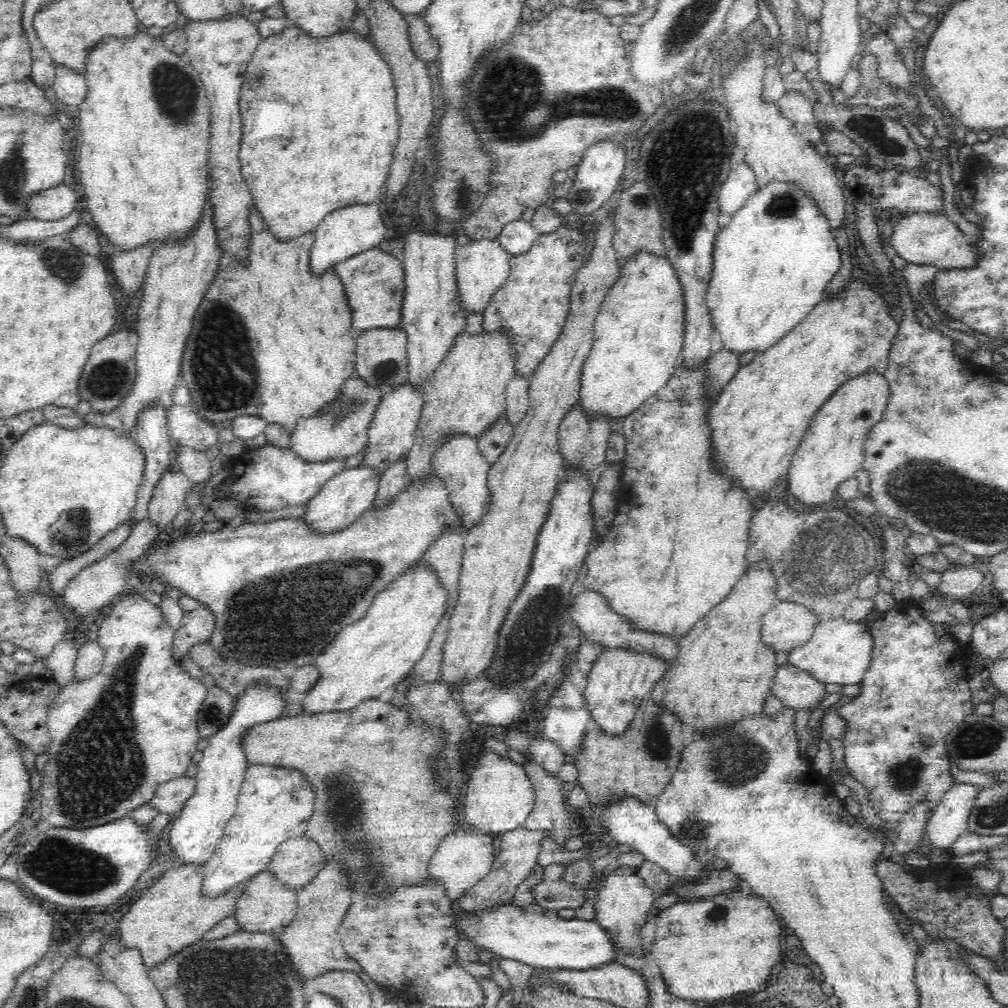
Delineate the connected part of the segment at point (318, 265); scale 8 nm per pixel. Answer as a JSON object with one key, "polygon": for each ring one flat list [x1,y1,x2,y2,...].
{"polygon":[[372,202,354,204,330,212,322,218,313,234,315,240,311,248,310,266,314,266,314,272,318,275,330,266,335,266,338,262,352,258,362,251,382,247,385,244,386,226,382,222,378,202]]}

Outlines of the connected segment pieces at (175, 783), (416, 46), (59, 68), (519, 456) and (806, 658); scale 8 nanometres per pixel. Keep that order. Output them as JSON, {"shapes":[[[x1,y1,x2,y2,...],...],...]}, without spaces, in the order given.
{"shapes":[[[195,777,176,778,160,784,149,805,156,808,160,814,175,817,182,811,190,796,194,796,194,792,196,792]],[[420,13,410,16,408,36,410,45,418,57,424,59,426,63,437,60,440,52,440,39,430,33,430,25,426,23,425,16,420,16]],[[58,63,54,66,54,70,56,75,52,90,55,92,57,101,71,108,78,106,87,93,83,75]],[[613,216,602,218,598,223,591,256,587,260,587,264,578,272,574,284,571,286,569,313,562,333,531,376,528,390,528,410,524,418,521,418,514,426,507,447,490,464,486,484,489,497,485,502,485,509,478,522,470,527,464,536,463,559,461,560,458,585,459,595,452,616,448,620,449,627,441,652,440,677,450,688,464,686,464,682,470,683,470,680,476,680,488,666,494,664,500,628,506,622,510,606,520,596,520,592,530,576,538,534,546,520,555,486,562,482,564,474,564,457,562,457,558,445,559,424,567,410,570,410,570,407,578,402,582,366,584,366,595,342,595,318,607,290,610,290,621,270,616,252,611,245,612,234,614,234]],[[843,616,819,622,808,642,789,650,789,662,804,670,816,681,827,684,852,686,862,682,872,660,872,635,863,622,852,622]]]}

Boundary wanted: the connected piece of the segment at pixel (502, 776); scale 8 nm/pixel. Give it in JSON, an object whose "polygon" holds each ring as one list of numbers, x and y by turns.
{"polygon":[[480,746,472,772,467,774,467,778,466,792,460,806,463,825,497,837,523,827,534,808,536,791,522,764,516,764,508,756,502,758,500,754]]}

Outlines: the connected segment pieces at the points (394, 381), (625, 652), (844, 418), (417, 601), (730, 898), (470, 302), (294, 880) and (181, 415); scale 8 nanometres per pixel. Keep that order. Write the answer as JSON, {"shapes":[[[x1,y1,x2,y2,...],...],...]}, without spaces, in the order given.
{"shapes":[[[372,329,355,334,354,370,362,375,370,385,380,387,386,394,392,387,409,380,409,368,406,352,408,338,403,329]],[[604,647,593,660,583,696,592,724,600,727,610,736,618,736,626,730,640,702,644,698,651,699,652,688,666,672,666,667,664,657,650,651,636,651,626,647]],[[864,371,854,378,843,382,838,390,823,402,816,412,814,420,804,433,798,448,792,456,788,470,789,485,787,491,804,505,816,505,829,502,836,498,836,486,847,479,855,477,861,469,863,461,862,443,874,423,882,420,883,410,886,408,889,397,889,384,883,373,878,371]],[[416,561,405,571,398,573,374,596,374,602,354,624,342,627,335,639,315,658,319,678,317,686,306,695,302,702,304,714,342,712,356,708,364,700,377,699,385,690,396,686,399,680,412,672,412,668,422,658,433,637,436,626,446,616,448,610,448,588,444,587,434,565]],[[743,888,714,895,710,900,680,901,658,914,649,954,660,968,670,993,718,1003,716,1000,728,999,738,992,758,990,772,968,782,962,782,920,762,895,746,895]],[[470,239,468,244,457,247,455,252,456,282,462,305,466,312,480,312,486,308,492,295,507,281,510,275,510,258,498,239]],[[296,838,278,845,266,871,288,890,299,893,322,870,322,860,315,842,306,842,306,838]],[[192,404,170,405,167,408,167,425,174,445,204,452,218,442,217,428,200,417]]]}

